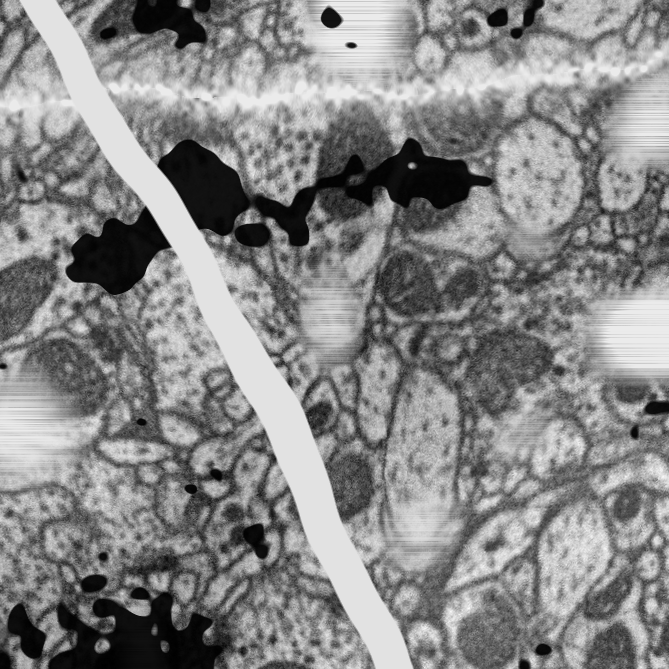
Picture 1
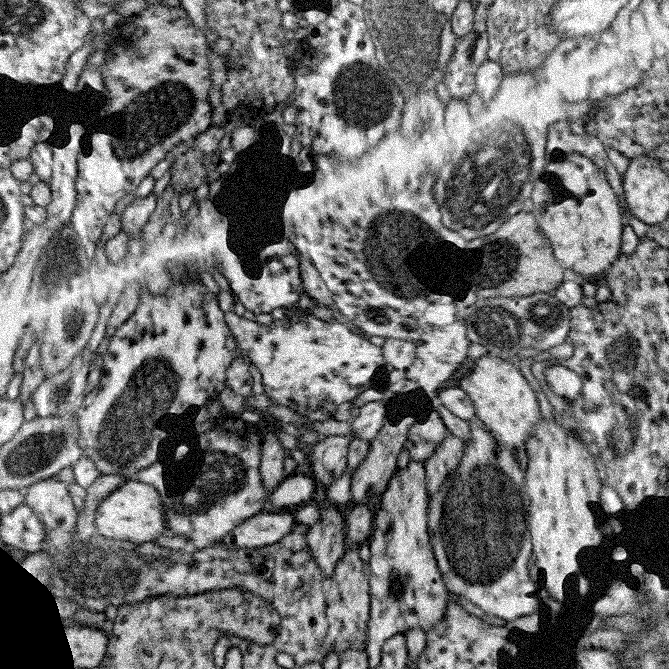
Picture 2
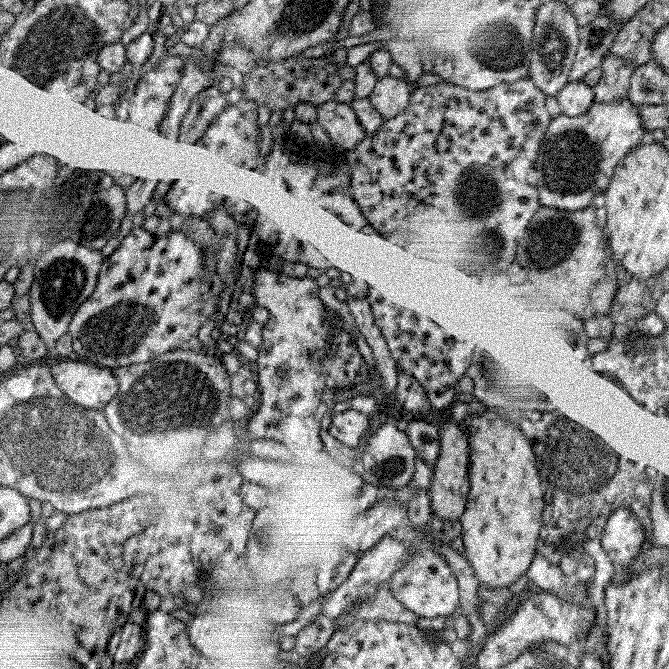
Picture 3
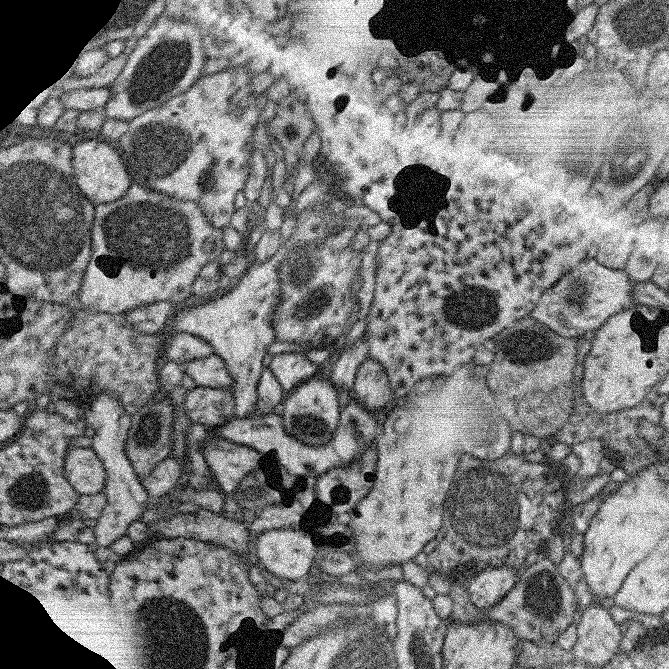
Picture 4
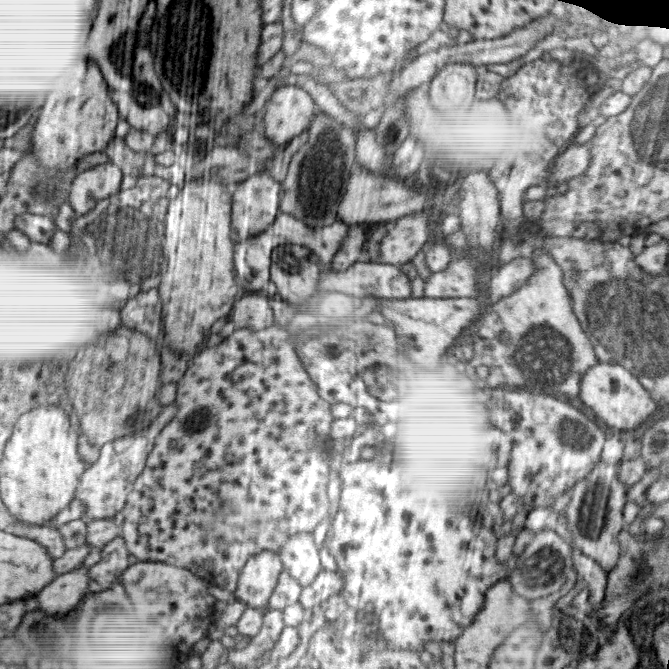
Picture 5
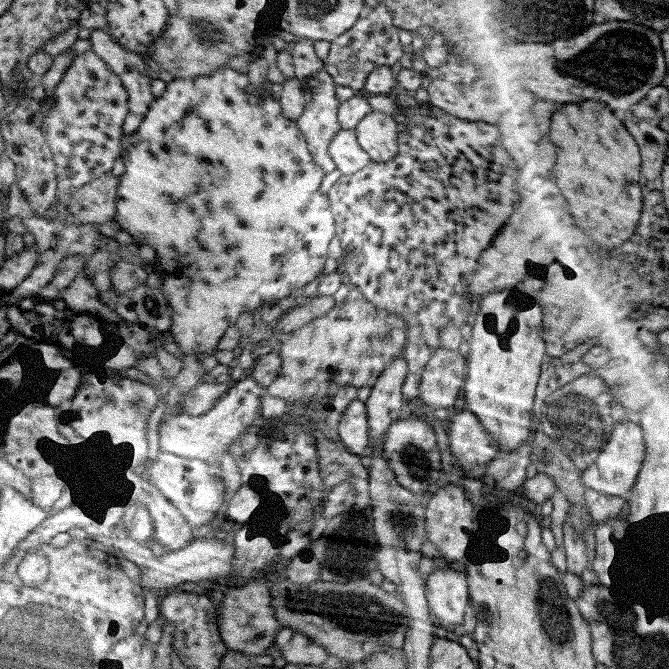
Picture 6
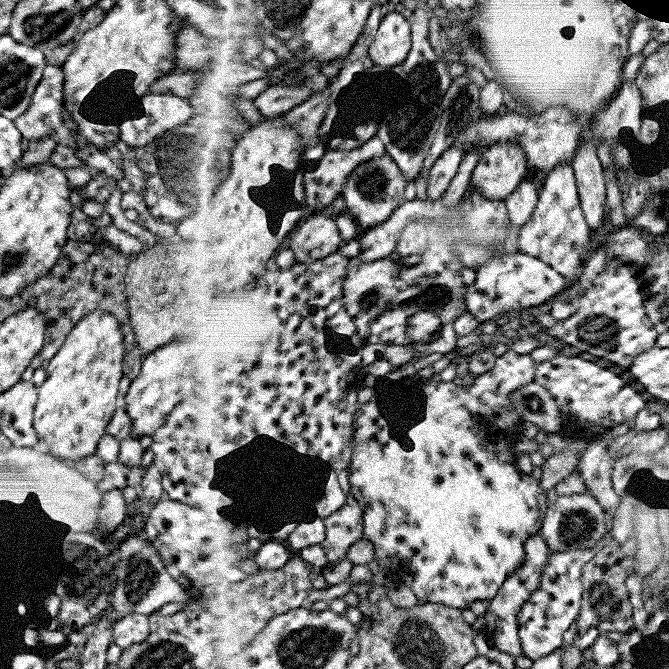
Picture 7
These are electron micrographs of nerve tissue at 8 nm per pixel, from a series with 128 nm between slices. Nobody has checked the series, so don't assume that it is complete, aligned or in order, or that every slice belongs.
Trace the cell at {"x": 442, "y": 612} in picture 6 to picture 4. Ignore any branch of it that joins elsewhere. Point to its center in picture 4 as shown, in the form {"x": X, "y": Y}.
{"x": 287, "y": 553}

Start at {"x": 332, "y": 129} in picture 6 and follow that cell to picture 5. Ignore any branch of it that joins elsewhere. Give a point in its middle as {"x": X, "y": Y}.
{"x": 328, "y": 583}

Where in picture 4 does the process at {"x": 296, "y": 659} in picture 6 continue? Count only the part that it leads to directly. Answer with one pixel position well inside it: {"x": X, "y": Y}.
{"x": 124, "y": 492}

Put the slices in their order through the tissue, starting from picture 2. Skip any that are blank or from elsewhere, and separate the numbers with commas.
2, 1, 3, 4, 5, 7, 6

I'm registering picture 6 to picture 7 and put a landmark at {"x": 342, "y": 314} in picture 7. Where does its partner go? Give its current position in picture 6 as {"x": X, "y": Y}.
{"x": 386, "y": 314}

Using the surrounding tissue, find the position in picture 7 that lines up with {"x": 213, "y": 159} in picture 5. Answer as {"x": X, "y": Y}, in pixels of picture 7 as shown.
{"x": 308, "y": 77}

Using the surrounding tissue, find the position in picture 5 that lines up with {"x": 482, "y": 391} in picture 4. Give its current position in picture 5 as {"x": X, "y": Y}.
{"x": 165, "y": 356}

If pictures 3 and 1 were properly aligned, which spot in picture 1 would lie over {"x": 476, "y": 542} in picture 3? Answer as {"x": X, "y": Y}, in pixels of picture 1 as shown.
{"x": 400, "y": 483}

